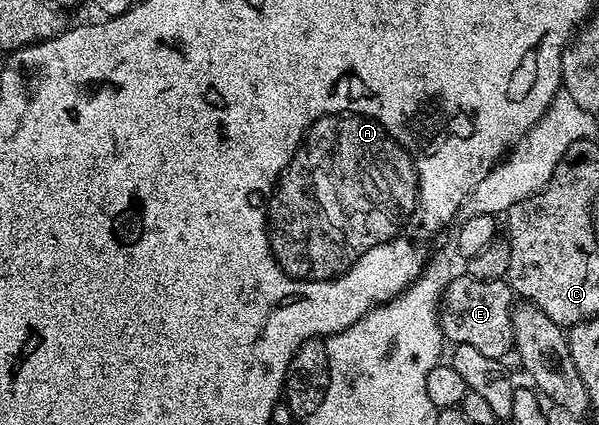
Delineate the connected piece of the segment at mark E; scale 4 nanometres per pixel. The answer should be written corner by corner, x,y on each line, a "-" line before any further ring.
465,273
459,274
446,286
438,304
438,325
442,329
443,336
451,339
454,345
472,345
484,357
505,360
506,354
511,354
514,347
514,330
512,329
512,292
509,282
494,279
491,283
482,283
479,279

